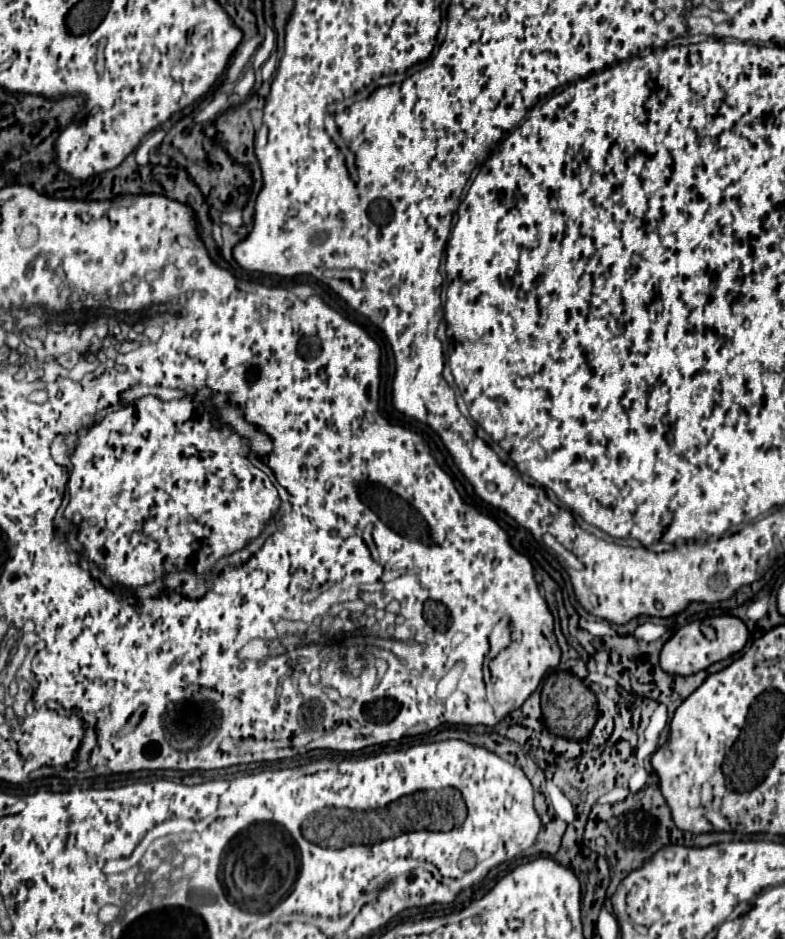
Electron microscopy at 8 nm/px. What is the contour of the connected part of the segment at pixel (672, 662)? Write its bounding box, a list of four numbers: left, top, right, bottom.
[659,616,749,676]

